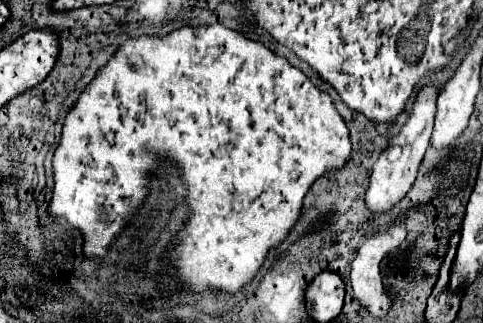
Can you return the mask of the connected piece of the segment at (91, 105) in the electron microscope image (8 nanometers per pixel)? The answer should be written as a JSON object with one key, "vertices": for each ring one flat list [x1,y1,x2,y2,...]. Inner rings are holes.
{"vertices":[[223,24,201,26,201,28,185,26,179,30,173,30,171,34,163,36,163,38,141,36,137,40,127,40,117,50,117,54,107,62,107,66,99,70,97,78,87,86,87,90,81,94,79,102,69,112,65,126,63,126,61,144,57,146,55,156,53,156,55,188,53,188,49,212,53,216,67,218,77,230,81,230,81,234,85,238,85,254,87,256,107,254,107,248,117,234,117,230,115,230,117,222,115,220,130,212,136,212,139,205,146,199,147,176,149,176,151,168,155,168,155,164,159,164,161,152,171,156,171,160,181,166,183,180,187,186,187,204,193,210,193,216,189,218,189,222,185,226,187,230,177,240,177,246,175,246,177,254,173,254,175,266,179,266,179,272,181,272,179,280,185,282,195,292,199,292,199,290,205,292,205,288,221,290,221,292,223,290,225,292,237,292,243,284,253,280,253,276,257,274,259,266,263,264,269,248,283,242,285,236,289,234,289,230,293,228,293,224,299,220,303,196,307,194,313,180,317,180,323,172,333,170,333,168,341,168,345,164,345,160,351,152,351,142,349,142,349,130,347,130,343,118,339,116,339,112,335,110,331,96,327,92,321,92,317,86,313,86,311,80,301,70,291,66,285,58,275,56,261,42,253,42,253,40,241,36,239,32,225,28]]}

